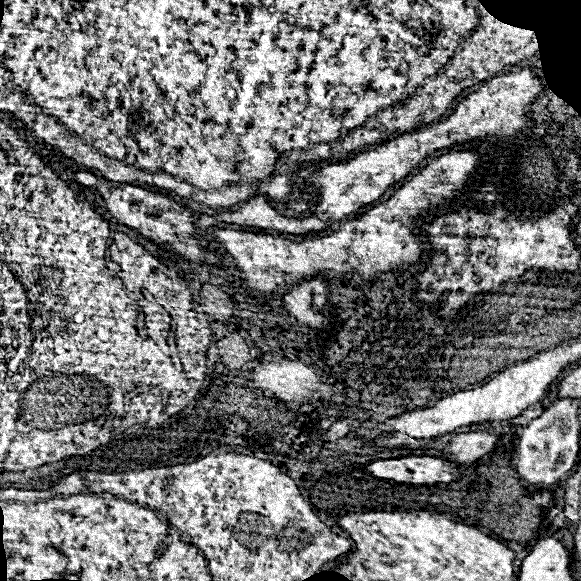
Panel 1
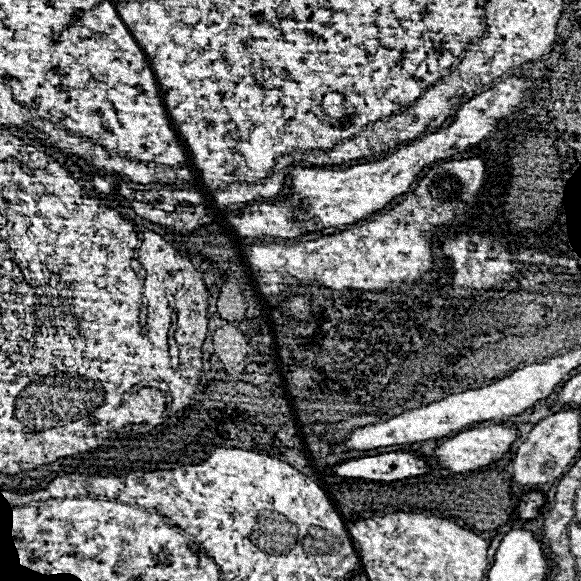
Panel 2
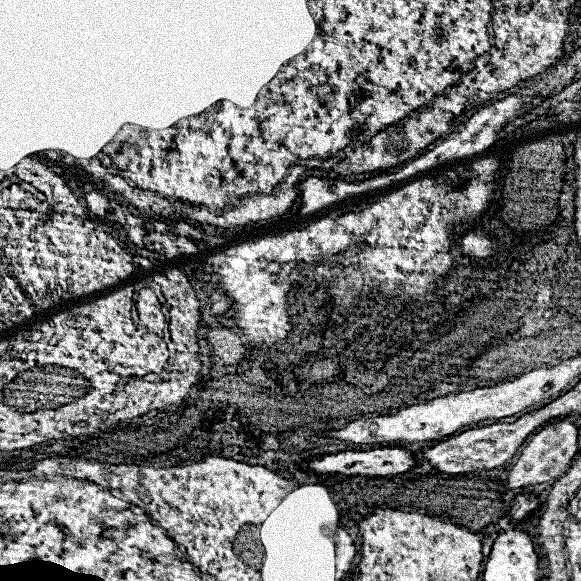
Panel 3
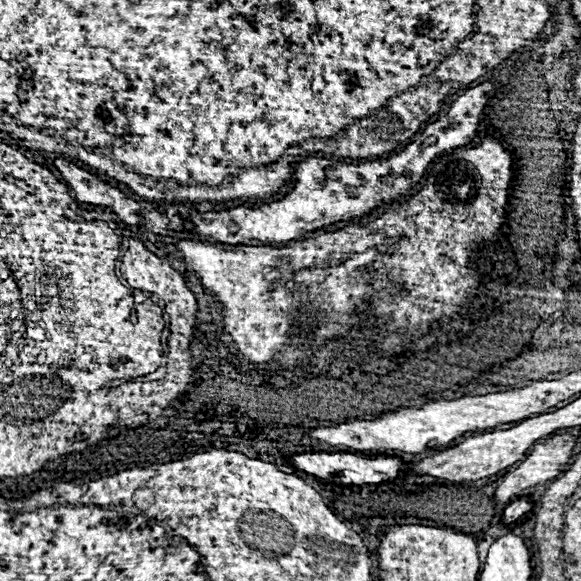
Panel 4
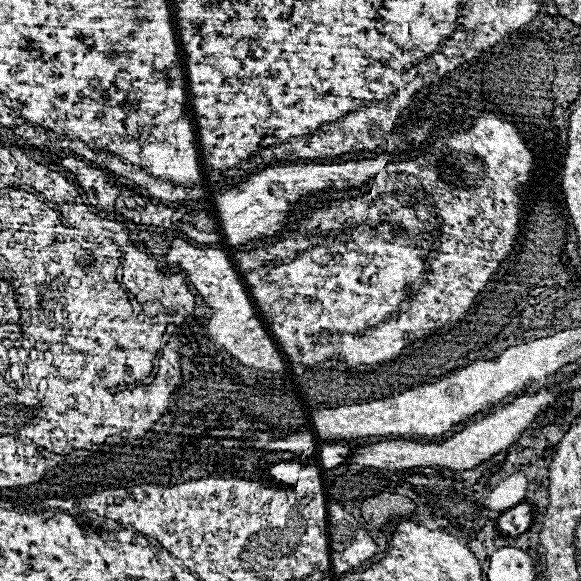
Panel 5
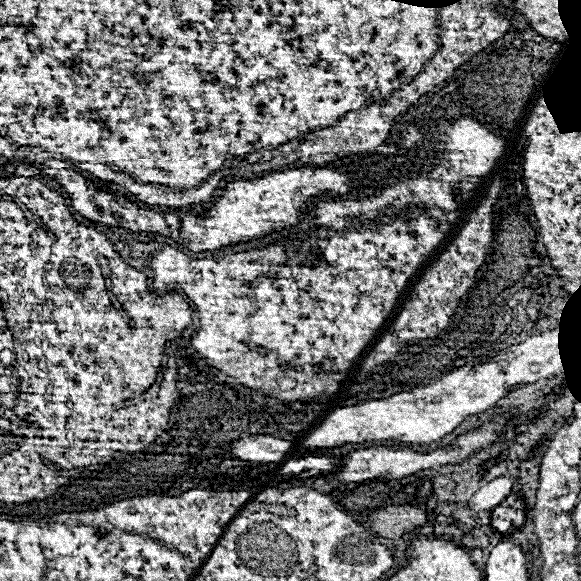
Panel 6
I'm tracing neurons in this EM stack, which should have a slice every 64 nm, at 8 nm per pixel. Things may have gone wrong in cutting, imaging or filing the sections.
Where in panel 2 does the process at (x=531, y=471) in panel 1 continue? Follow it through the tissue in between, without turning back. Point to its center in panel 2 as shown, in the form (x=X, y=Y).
(x=551, y=447)

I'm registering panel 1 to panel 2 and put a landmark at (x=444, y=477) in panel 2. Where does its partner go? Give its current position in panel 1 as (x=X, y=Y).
(x=456, y=484)

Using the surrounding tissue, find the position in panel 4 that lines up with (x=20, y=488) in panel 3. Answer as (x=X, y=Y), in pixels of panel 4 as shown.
(x=23, y=523)

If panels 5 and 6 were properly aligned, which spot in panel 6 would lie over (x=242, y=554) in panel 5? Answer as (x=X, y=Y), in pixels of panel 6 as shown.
(x=238, y=544)

